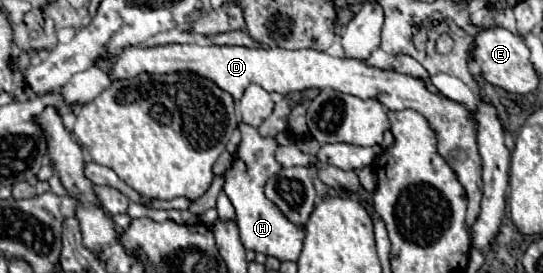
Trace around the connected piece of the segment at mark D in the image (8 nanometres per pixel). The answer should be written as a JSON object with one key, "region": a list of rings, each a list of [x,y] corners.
{"region":[[[159,45],[159,47],[125,47],[119,55],[113,57],[99,57],[95,61],[95,67],[107,67],[109,77],[113,81],[117,79],[129,79],[141,73],[151,75],[167,75],[167,73],[179,73],[189,71],[197,73],[209,81],[213,81],[219,89],[227,91],[235,103],[239,103],[243,91],[255,83],[263,87],[269,93],[289,93],[289,91],[305,91],[305,89],[335,89],[339,93],[349,93],[359,99],[377,99],[387,109],[415,109],[417,113],[425,115],[425,119],[431,123],[431,127],[437,131],[437,147],[443,155],[443,159],[457,171],[457,177],[461,185],[467,191],[469,207],[467,207],[467,231],[469,237],[473,235],[471,227],[477,221],[477,215],[481,211],[481,157],[475,143],[475,121],[469,111],[465,111],[463,105],[445,99],[441,95],[429,93],[423,85],[423,81],[413,79],[403,73],[391,73],[381,71],[363,65],[357,59],[339,59],[331,57],[327,53],[315,51],[315,49],[263,49],[263,47],[199,47],[199,45]]]}

